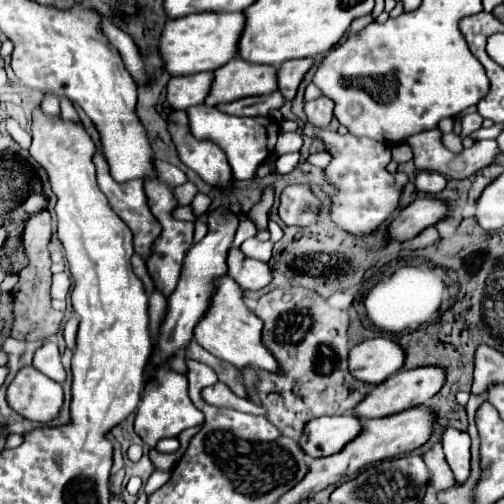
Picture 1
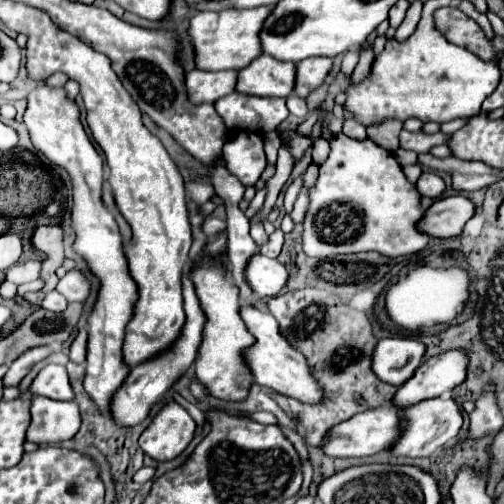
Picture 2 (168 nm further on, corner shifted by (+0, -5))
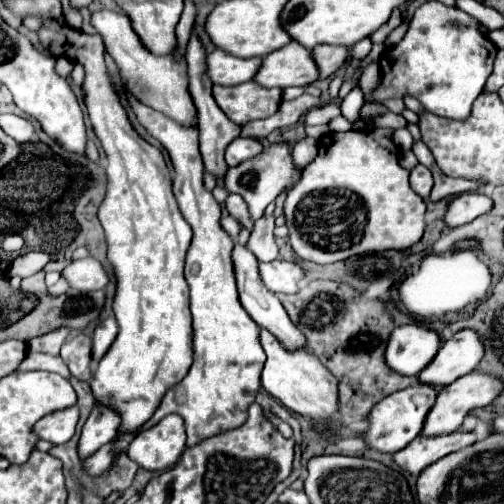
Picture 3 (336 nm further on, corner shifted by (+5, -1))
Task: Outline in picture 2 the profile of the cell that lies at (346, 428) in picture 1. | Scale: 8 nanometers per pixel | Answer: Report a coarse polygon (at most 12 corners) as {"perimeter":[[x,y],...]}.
{"perimeter":[[392,404],[366,410],[326,434],[332,458],[374,456],[400,434]]}

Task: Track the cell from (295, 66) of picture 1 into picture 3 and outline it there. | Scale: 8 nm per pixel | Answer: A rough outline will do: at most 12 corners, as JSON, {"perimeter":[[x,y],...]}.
{"perimeter":[[315,46],[313,56],[327,78],[347,64],[349,48]]}

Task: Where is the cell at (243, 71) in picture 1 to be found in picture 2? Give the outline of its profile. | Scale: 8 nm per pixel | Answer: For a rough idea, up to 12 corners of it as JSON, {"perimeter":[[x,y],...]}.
{"perimeter":[[260,54],[238,70],[236,92],[290,96],[292,62]]}

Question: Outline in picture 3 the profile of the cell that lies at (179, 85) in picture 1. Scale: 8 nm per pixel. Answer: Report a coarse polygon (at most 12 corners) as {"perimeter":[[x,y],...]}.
{"perimeter":[[215,50],[211,80],[235,86],[253,80],[263,58],[237,58]]}

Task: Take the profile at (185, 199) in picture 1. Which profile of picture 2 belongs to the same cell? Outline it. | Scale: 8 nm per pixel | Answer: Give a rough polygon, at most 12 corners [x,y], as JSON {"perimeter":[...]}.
{"perimeter":[[186,182],[188,200],[198,206],[214,196],[204,182]]}

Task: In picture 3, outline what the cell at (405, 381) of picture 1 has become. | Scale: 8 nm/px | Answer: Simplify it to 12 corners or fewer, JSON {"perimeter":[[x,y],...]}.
{"perimeter":[[459,330],[443,342],[419,382],[455,382],[485,354],[479,334]]}

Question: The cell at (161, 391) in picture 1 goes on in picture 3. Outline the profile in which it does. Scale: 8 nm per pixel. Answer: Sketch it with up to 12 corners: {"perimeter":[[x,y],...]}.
{"perimeter":[[171,414],[141,430],[127,452],[149,472],[167,470],[185,450],[185,422]]}

